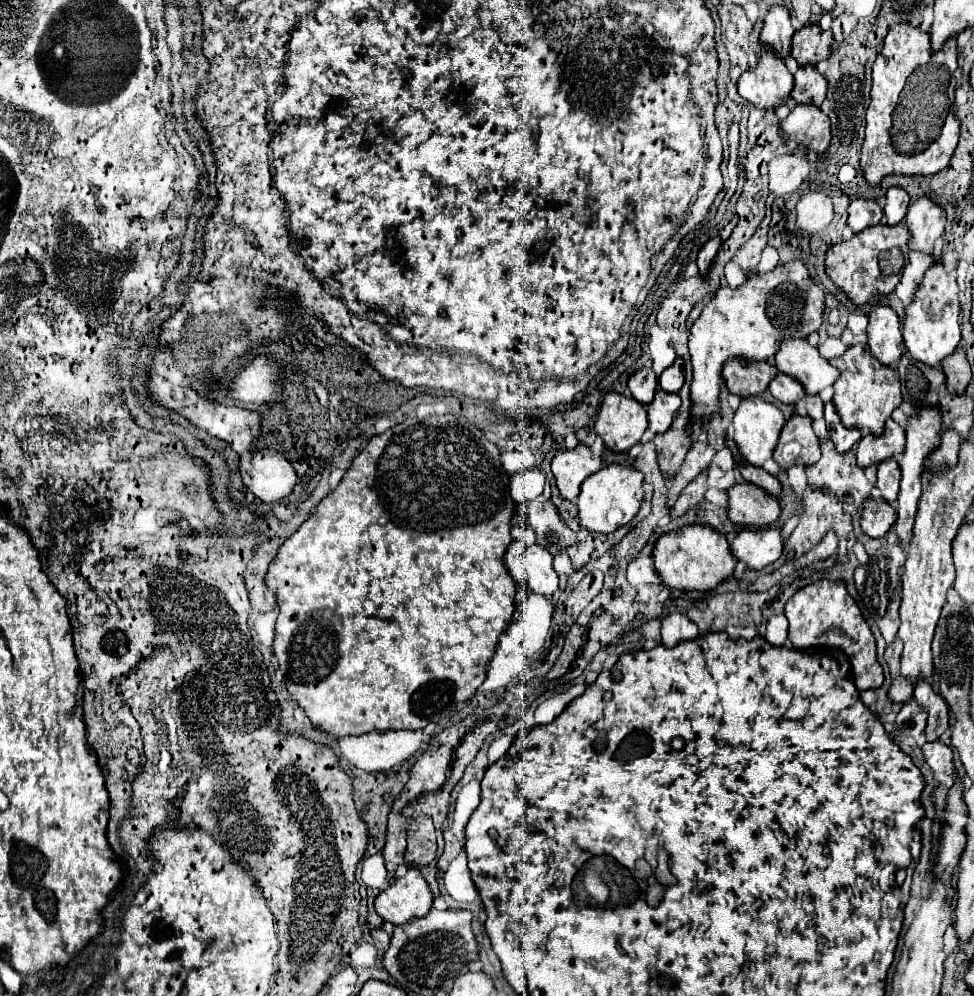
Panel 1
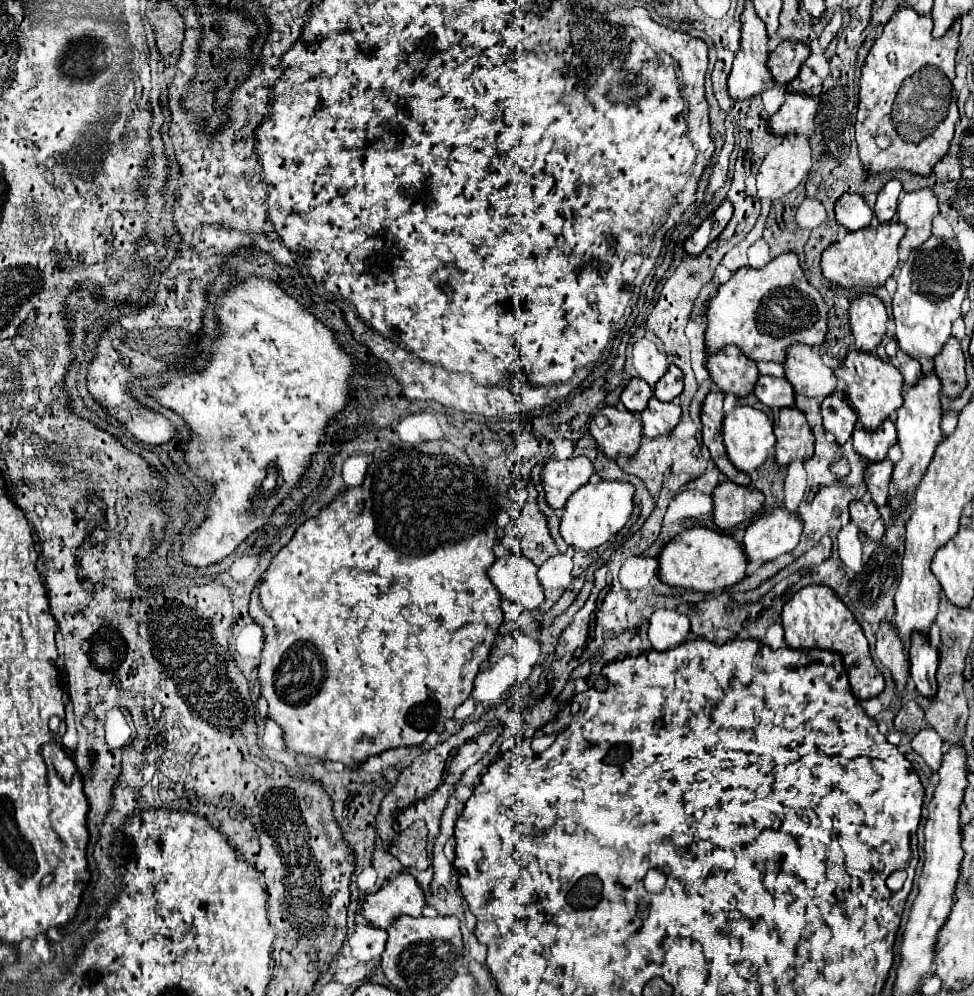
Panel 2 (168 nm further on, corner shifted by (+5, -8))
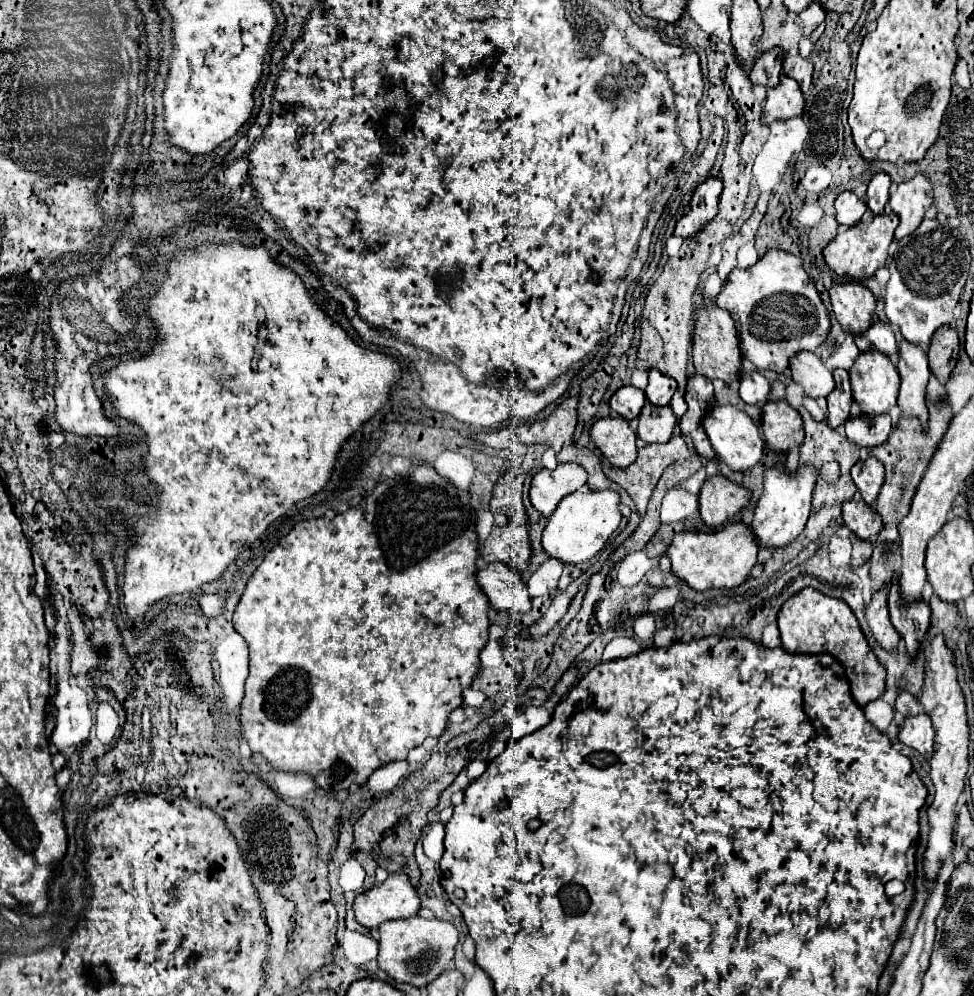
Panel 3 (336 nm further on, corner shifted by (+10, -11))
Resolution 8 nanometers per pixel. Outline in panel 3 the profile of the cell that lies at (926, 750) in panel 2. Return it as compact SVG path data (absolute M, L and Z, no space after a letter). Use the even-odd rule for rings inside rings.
M920 713L916 717L906 717L900 727L898 739L904 745L920 751L926 759L930 759L934 753L934 727L930 717L926 713Z

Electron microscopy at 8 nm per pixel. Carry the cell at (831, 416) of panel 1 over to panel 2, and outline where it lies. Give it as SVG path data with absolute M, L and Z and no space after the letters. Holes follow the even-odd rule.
M839 392L827 396L821 402L821 414L823 414L825 430L835 434L835 442L839 446L845 444L851 438L855 424L857 424L857 414L853 412L853 408L845 400L845 396Z

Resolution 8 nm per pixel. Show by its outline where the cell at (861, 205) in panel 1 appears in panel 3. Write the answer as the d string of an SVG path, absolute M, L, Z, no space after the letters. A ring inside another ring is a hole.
M844 191L836 197L836 219L840 225L846 225L846 227L852 227L856 225L862 215L868 211L866 203L862 199L858 199L852 191Z

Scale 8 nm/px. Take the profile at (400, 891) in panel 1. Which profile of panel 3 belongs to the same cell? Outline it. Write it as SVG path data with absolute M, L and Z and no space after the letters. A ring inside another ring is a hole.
M390 873L386 881L360 893L354 901L356 921L368 929L378 929L388 919L414 917L420 899L404 873Z

